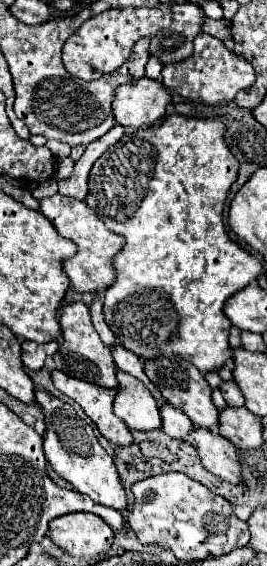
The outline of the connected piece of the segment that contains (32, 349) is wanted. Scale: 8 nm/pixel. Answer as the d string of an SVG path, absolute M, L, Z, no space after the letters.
M23 341L21 343L21 359L25 363L25 367L29 367L31 371L39 371L45 365L45 359L51 357L55 351L59 349L57 341L51 343L35 343L35 341Z

